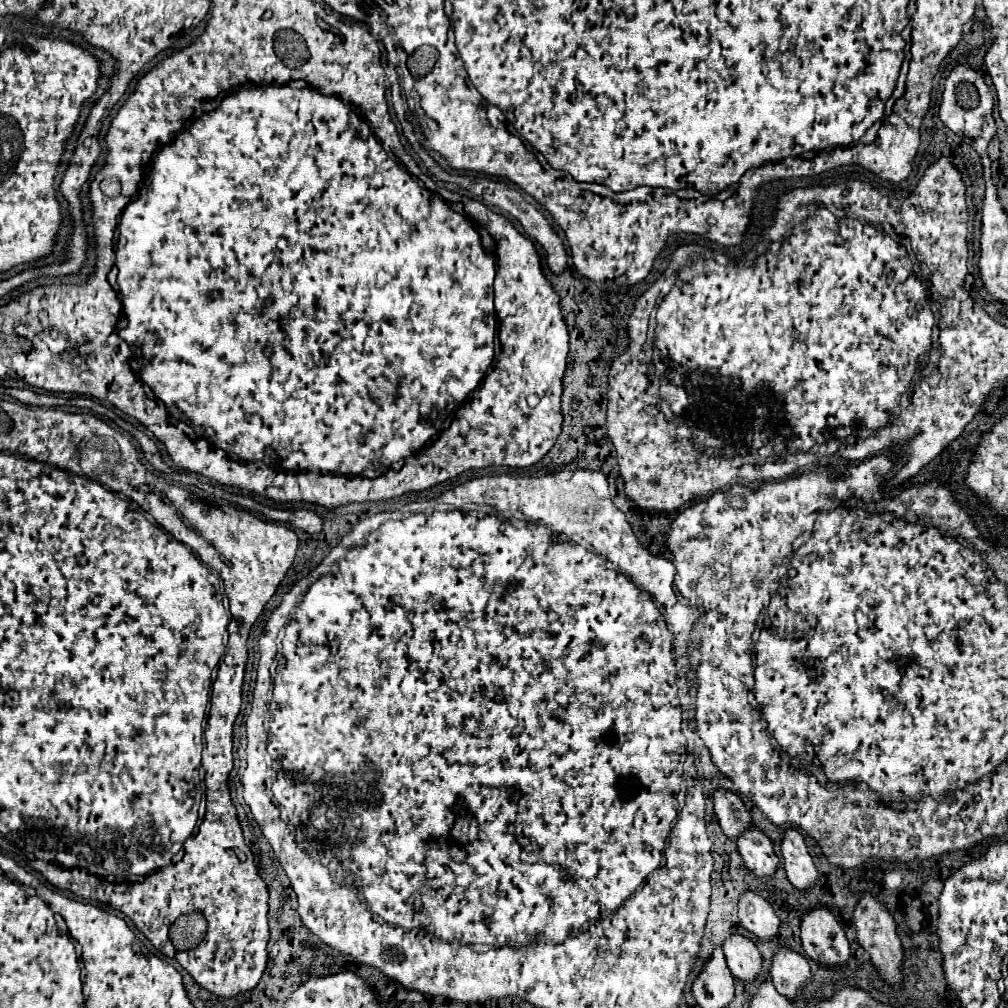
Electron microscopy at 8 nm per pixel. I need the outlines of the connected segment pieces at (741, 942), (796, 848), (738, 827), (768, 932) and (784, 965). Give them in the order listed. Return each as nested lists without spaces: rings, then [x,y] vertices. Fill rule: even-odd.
[[[730,934],[724,944],[724,954],[728,960],[728,968],[730,972],[744,980],[750,982],[754,980],[754,976],[760,972],[762,968],[762,954],[756,948],[756,942],[748,936],[740,936],[740,934]]]
[[[796,828],[784,830],[784,836],[780,840],[780,852],[784,858],[784,868],[788,874],[788,880],[798,888],[806,890],[818,880],[816,866],[812,862],[812,856],[808,854],[806,840]]]
[[[718,788],[714,792],[714,812],[728,838],[736,838],[750,824],[750,814],[738,794]]]
[[[746,890],[738,900],[738,916],[742,926],[752,932],[758,940],[768,940],[778,934],[780,920],[774,914],[768,900],[764,900],[758,892]]]
[[[778,946],[772,956],[770,978],[776,990],[788,998],[794,998],[798,988],[810,980],[808,960],[794,952],[790,946]]]

